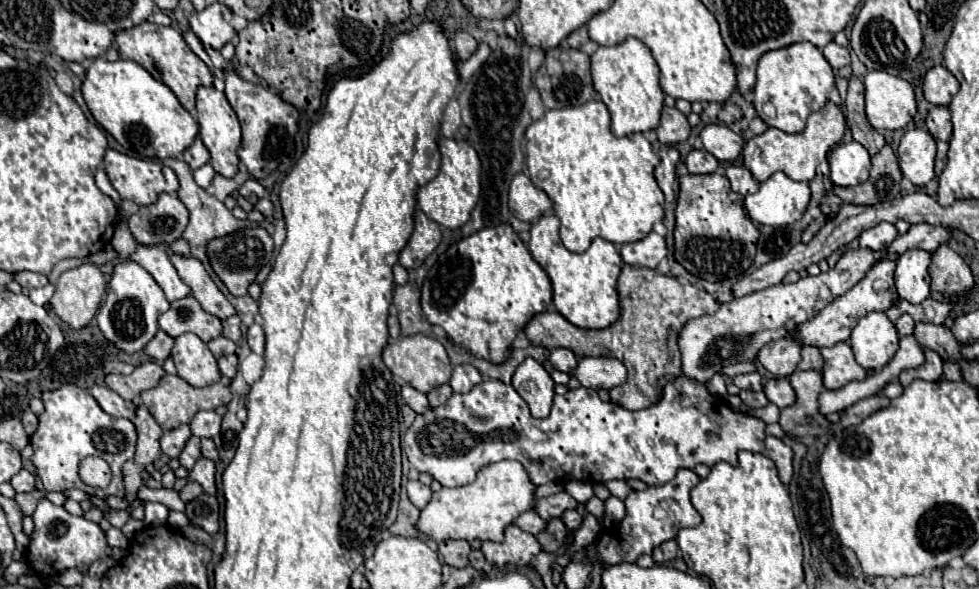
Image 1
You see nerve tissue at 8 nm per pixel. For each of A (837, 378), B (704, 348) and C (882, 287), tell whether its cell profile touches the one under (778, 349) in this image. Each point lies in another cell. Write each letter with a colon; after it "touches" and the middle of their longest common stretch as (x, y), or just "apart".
A: apart
B: touches (767, 343)
C: touches (796, 338)

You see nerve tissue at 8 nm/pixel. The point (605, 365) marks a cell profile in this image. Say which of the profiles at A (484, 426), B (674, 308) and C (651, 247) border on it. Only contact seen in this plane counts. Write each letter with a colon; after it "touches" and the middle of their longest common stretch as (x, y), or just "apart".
A: touches (589, 387)
B: touches (616, 359)
C: apart

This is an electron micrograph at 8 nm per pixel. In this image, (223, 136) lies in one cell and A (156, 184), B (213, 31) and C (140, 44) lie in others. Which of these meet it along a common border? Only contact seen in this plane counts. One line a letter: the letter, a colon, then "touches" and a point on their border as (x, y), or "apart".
A: apart
B: apart
C: touches (195, 95)

